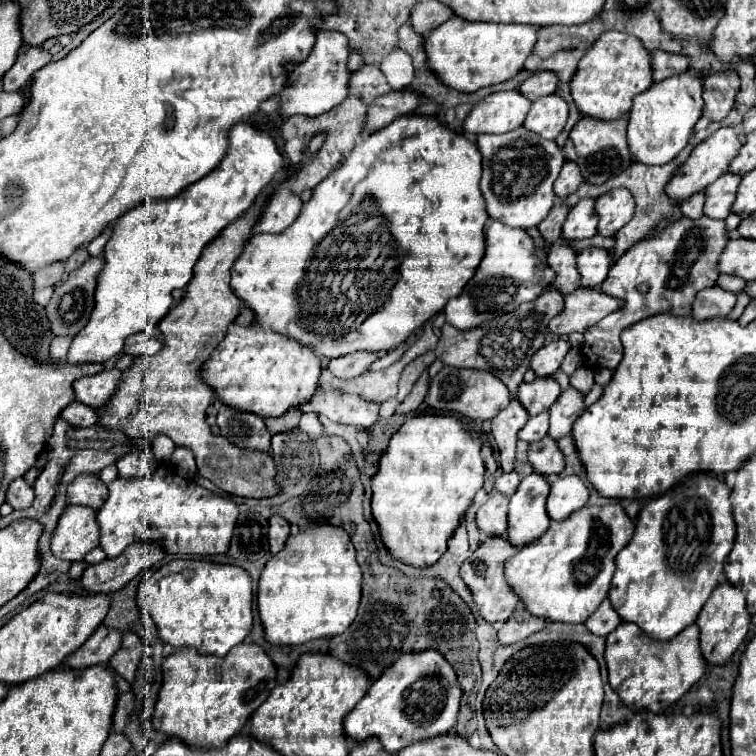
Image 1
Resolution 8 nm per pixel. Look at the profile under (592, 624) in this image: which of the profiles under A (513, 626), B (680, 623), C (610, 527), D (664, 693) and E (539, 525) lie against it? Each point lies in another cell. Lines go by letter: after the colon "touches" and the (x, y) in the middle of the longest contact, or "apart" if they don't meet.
A: apart
B: touches (614, 609)
C: touches (595, 610)
D: touches (613, 628)
E: apart

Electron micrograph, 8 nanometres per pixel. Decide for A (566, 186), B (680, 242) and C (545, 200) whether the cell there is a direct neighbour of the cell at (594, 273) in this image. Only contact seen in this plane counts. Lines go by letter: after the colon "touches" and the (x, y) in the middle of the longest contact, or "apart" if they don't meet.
A: apart
B: touches (606, 275)
C: apart

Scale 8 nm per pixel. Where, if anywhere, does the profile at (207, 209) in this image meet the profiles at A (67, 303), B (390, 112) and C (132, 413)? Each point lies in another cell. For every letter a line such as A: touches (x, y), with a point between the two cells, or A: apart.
A: touches (93, 297)
B: apart
C: touches (212, 241)

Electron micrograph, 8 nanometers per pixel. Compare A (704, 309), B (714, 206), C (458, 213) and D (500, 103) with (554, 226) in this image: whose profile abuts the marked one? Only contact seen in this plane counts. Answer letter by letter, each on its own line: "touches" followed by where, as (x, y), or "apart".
A: apart
B: apart
C: apart
D: apart

